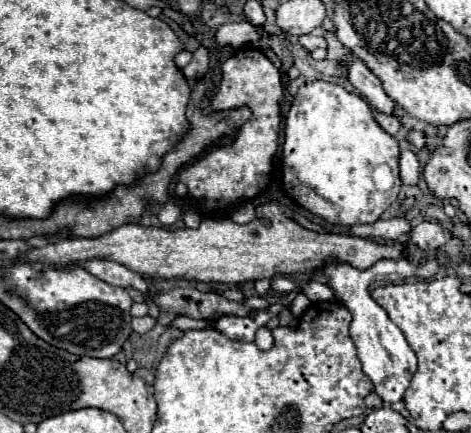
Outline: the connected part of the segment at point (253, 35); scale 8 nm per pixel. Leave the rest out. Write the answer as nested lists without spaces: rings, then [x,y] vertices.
[[[235,22],[235,24],[223,24],[217,32],[215,32],[215,40],[221,46],[243,46],[245,42],[257,42],[259,38],[263,38],[263,34],[257,30],[257,26],[253,26],[251,22]]]

